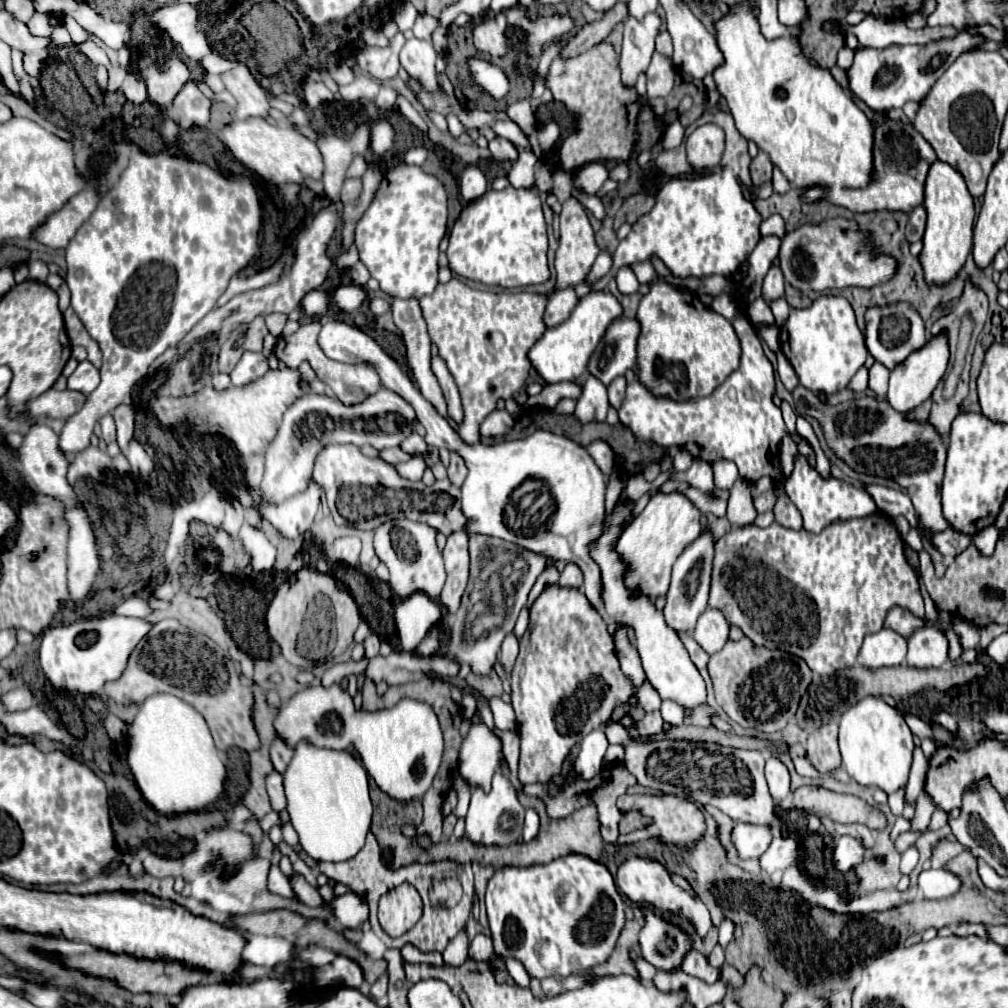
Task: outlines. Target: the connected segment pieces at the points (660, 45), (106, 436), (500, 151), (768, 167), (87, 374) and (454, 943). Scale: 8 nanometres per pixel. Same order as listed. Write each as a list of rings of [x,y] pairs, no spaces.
[[[663,30],[663,32],[657,34],[657,38],[655,38],[655,50],[657,50],[659,54],[671,58],[671,50],[673,50],[673,46],[671,46],[671,36],[669,36],[667,30]]]
[[[105,414],[101,420],[101,430],[103,430],[103,440],[105,442],[113,442],[115,440],[115,422],[113,422],[113,416],[111,414]]]
[[[495,138],[495,140],[491,140],[491,142],[489,142],[489,150],[491,150],[493,158],[499,160],[499,162],[515,162],[515,160],[519,158],[517,148],[515,148],[509,140],[505,140],[505,138]]]
[[[759,152],[757,158],[753,158],[753,162],[751,162],[751,178],[753,178],[753,184],[755,186],[761,186],[761,184],[769,182],[771,180],[771,170],[773,170],[771,160],[767,158],[767,154]]]
[[[83,360],[75,368],[75,372],[69,376],[67,388],[83,392],[83,394],[91,394],[97,384],[99,384],[99,370],[89,360]]]
[[[465,930],[459,932],[443,950],[443,960],[449,966],[461,966],[467,960],[467,952],[469,952],[469,944],[467,944],[467,936]]]

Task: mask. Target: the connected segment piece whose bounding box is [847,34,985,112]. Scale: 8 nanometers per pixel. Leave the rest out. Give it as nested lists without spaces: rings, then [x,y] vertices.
[[[959,34],[959,38],[943,40],[943,42],[929,42],[925,46],[889,46],[883,50],[877,48],[863,48],[855,54],[853,66],[847,70],[849,76],[849,90],[861,98],[873,110],[891,110],[903,108],[905,102],[915,100],[921,102],[935,80],[947,70],[947,66],[971,46],[985,42],[985,38],[975,38],[971,34]]]

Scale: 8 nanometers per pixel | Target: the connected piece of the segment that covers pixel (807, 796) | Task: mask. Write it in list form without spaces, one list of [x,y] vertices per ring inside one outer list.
[[[801,786],[793,792],[793,808],[815,812],[819,818],[829,818],[839,824],[865,824],[869,830],[883,830],[885,816],[857,796],[837,794],[821,786]]]

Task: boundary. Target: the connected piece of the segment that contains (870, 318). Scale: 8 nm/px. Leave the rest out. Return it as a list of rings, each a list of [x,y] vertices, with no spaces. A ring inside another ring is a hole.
[[[895,304],[895,306],[883,306],[883,308],[871,308],[867,310],[867,330],[865,330],[865,342],[869,354],[893,370],[899,362],[903,362],[911,352],[923,348],[927,344],[925,326],[919,314],[911,310],[907,304]]]

